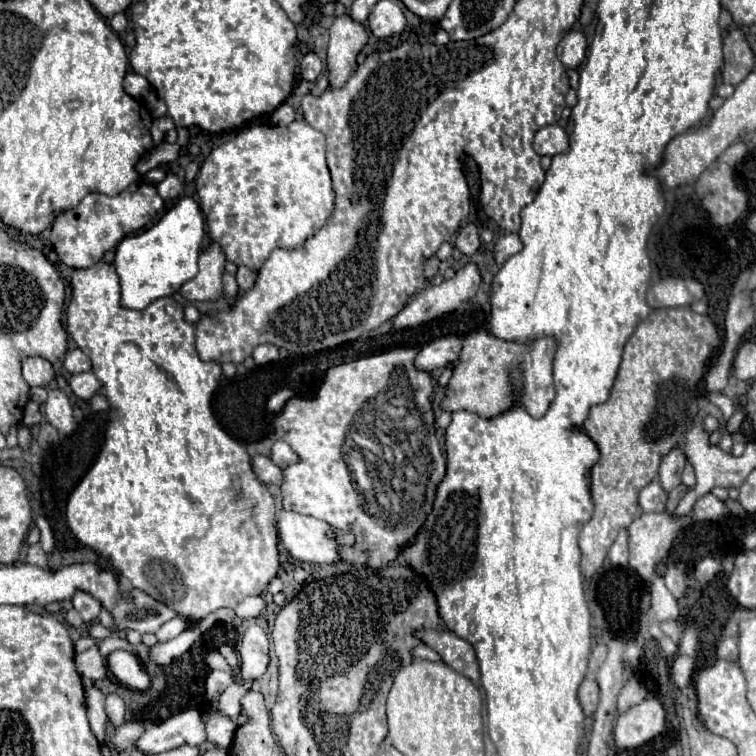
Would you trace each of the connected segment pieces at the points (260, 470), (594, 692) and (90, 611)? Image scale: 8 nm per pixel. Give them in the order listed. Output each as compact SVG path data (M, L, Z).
M253 456L253 468L255 468L255 474L261 482L265 484L283 484L283 470L279 466L275 466L269 458L263 458L263 456Z
M585 678L577 690L577 698L579 698L579 704L585 712L585 716L591 716L599 704L599 686L595 684L593 678Z
M77 590L75 596L71 598L71 602L73 602L73 608L81 614L83 622L95 622L97 620L101 604L91 594L87 594L83 590Z

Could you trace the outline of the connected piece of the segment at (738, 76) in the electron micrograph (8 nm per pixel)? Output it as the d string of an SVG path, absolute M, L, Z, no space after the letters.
M731 30L723 38L723 52L725 52L725 66L723 66L723 82L737 86L753 68L755 56L749 48L741 30Z

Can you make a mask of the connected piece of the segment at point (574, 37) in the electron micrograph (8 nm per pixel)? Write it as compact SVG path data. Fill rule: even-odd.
M569 30L557 44L557 56L567 70L581 66L581 62L585 60L585 50L587 50L587 40L577 30Z

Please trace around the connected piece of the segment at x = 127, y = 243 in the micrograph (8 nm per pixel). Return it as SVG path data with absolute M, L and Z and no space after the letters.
M183 196L151 228L123 238L115 250L115 268L121 280L121 304L125 308L143 310L153 300L177 292L197 274L203 236L205 220L201 208L191 196Z

